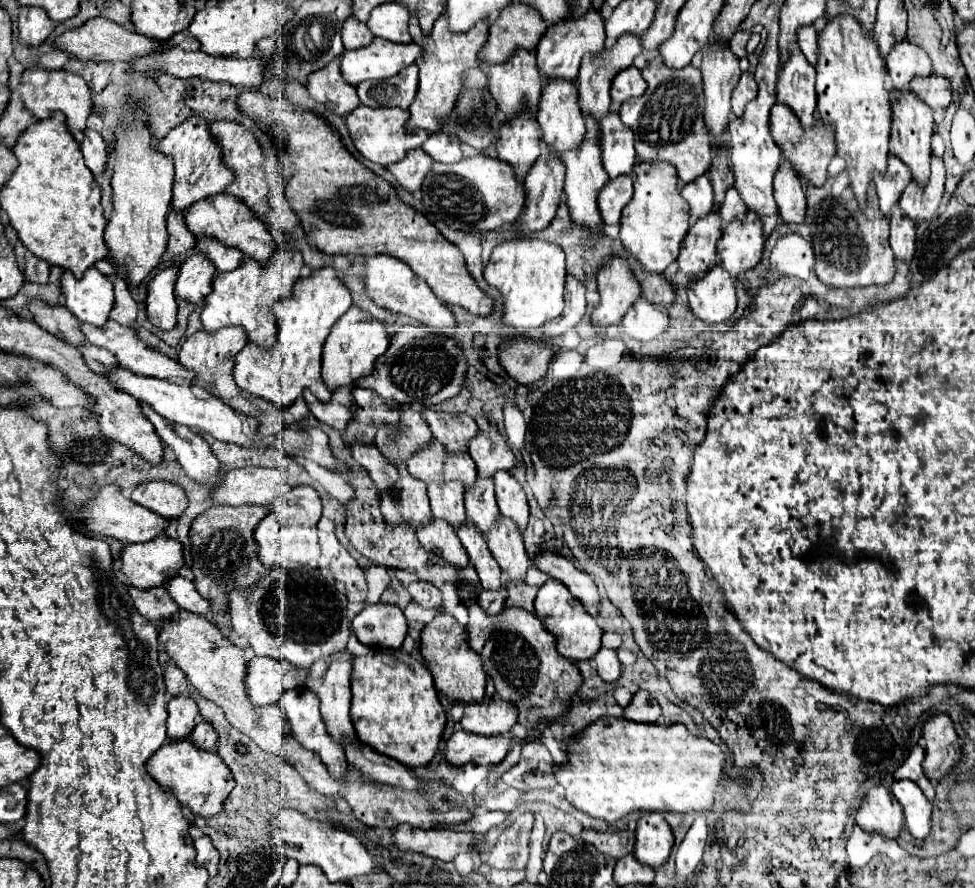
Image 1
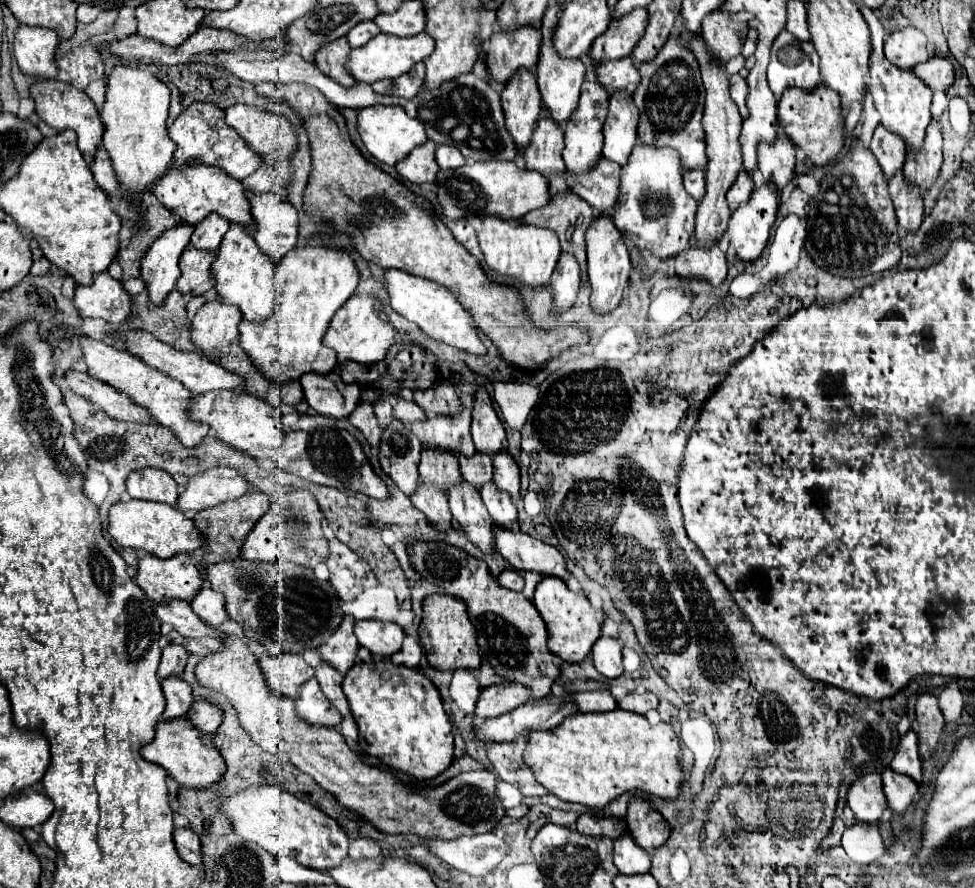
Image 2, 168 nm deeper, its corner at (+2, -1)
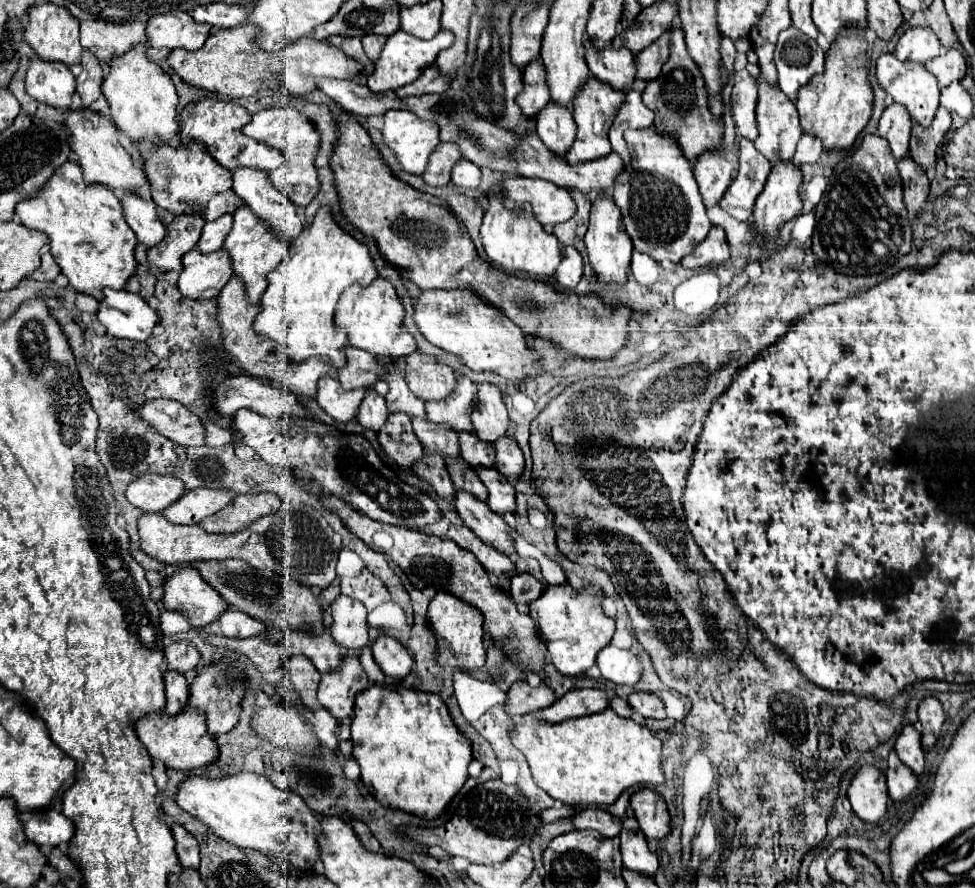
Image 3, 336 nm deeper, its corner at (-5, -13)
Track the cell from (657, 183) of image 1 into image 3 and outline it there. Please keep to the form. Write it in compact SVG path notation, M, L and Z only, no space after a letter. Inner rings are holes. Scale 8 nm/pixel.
M654 127L628 129L624 139L630 151L630 163L624 165L616 177L612 197L622 211L626 231L634 247L658 263L668 259L680 263L682 257L704 241L712 223L706 215L706 207L698 193L698 185L692 173L690 161L684 157L676 137L658 133Z

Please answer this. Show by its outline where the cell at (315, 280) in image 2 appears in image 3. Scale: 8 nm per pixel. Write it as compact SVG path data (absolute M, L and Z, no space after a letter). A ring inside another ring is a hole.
M322 207L314 215L314 221L304 225L284 261L268 273L268 289L260 299L262 313L258 313L254 321L254 329L256 333L284 345L286 355L296 363L326 353L332 359L334 369L338 369L344 365L340 349L346 347L348 339L346 333L334 325L336 303L346 287L352 283L366 287L378 277L376 273L368 247L336 225L330 207Z

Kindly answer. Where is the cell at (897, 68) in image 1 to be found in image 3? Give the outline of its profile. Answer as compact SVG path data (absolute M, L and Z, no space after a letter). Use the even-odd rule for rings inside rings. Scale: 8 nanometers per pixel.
M920 25L910 27L898 39L894 53L896 53L896 57L900 57L900 61L910 59L910 61L926 63L928 59L938 57L940 41L930 27L920 27Z

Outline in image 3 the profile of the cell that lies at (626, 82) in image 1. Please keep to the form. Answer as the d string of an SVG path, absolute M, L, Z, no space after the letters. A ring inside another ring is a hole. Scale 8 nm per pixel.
M588 39L584 43L586 49L586 63L590 67L590 73L604 81L610 83L614 89L628 91L634 77L636 77L636 67L634 67L634 55L620 47L604 47L604 49L594 49Z

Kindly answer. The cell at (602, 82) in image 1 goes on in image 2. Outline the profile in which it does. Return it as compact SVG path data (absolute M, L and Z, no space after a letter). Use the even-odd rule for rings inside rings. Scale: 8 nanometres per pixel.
M635 9L629 17L621 17L621 21L611 21L609 29L593 41L589 59L593 65L599 65L609 59L629 57L641 39L647 25L647 9Z

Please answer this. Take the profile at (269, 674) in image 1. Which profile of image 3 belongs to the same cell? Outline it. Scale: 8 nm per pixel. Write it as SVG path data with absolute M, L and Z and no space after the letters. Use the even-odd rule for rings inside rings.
M298 655L298 657L290 657L288 667L290 667L290 673L283 682L292 685L300 693L300 697L302 697L302 701L304 701L304 705L308 709L320 707L320 703L316 699L320 673L312 665L312 661L308 657L304 657L304 655Z

